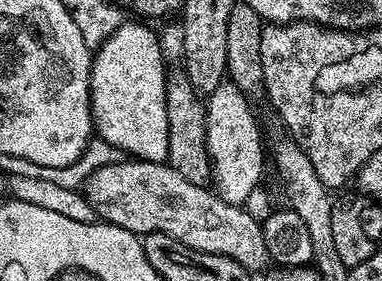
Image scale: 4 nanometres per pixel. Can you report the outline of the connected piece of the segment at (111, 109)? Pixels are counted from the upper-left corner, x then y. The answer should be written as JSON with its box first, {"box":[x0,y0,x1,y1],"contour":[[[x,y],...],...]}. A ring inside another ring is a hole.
{"box":[89,21,169,163],"contour":[[[129,21],[122,22],[121,27],[115,29],[115,33],[111,33],[111,37],[107,37],[107,41],[102,47],[96,48],[95,54],[91,59],[91,70],[89,73],[89,103],[93,106],[93,125],[96,134],[134,160],[147,163],[166,162],[169,158],[169,122],[167,121],[167,101],[165,100],[166,78],[167,66],[165,67],[165,59],[161,56],[161,43],[157,40],[156,33],[153,32],[151,28],[144,27],[141,23],[129,23]]]}

